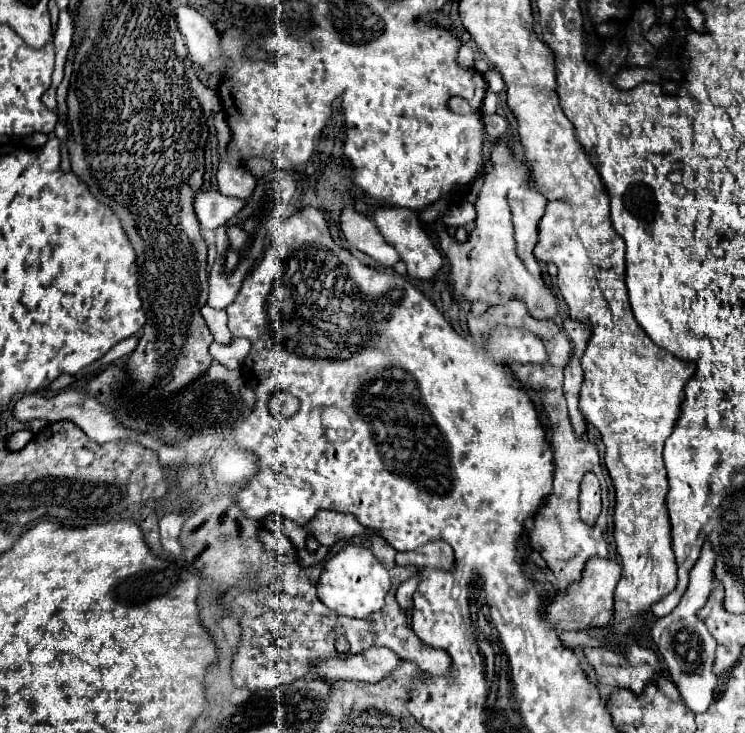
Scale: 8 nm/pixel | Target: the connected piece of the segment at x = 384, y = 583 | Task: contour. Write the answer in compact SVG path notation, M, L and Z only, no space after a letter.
M347 544L329 561L325 561L317 581L317 597L321 603L325 603L329 609L333 609L339 615L363 619L383 607L383 599L390 587L391 580L388 572L370 550Z

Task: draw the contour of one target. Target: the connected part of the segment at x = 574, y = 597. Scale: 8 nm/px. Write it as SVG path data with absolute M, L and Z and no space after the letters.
M589 559L583 569L583 579L577 585L573 583L567 591L559 593L553 601L547 603L547 623L551 623L553 627L563 627L565 631L609 625L613 619L613 593L621 577L621 570L621 565L613 565L611 559Z

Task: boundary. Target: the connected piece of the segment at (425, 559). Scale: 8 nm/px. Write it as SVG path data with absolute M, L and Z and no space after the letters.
M431 541L423 547L417 547L415 551L405 551L395 555L397 565L413 565L415 567L439 567L439 569L451 569L453 567L453 549L451 545L443 541Z

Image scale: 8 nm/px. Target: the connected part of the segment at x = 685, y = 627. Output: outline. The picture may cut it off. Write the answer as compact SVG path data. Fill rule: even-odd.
M707 543L703 547L703 553L701 553L699 561L693 565L693 569L689 573L689 587L687 587L681 603L669 615L657 619L651 625L651 639L655 641L655 645L659 649L659 655L665 663L665 671L669 673L669 677L675 683L681 699L685 701L685 705L693 713L703 713L711 705L711 701L715 697L715 689L717 689L717 675L713 673L713 647L715 647L715 643L711 641L711 633L707 631L705 623L697 617L697 611L705 605L705 601L709 597L709 591L715 583L713 563L715 563L715 553L713 553L711 545ZM691 647L701 649L701 657L693 665L689 665L687 659L685 659L685 653Z

